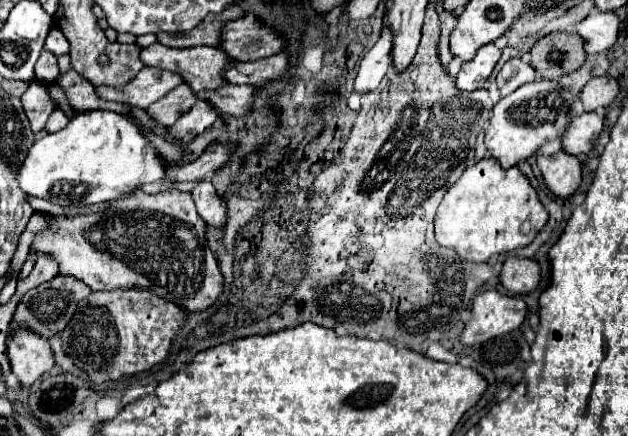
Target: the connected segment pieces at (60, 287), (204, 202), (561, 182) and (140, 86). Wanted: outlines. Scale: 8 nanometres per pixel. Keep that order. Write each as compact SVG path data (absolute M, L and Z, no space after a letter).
M58 274L50 282L44 282L38 288L32 288L32 292L28 292L24 296L20 306L16 308L16 316L14 316L10 326L16 328L16 324L28 324L28 328L32 328L34 332L40 332L40 336L52 338L56 332L64 330L64 326L72 318L78 302L84 300L84 296L88 296L90 292L92 290L86 284L80 284L78 280L72 280L70 276L60 276Z
M204 178L204 180L196 182L196 186L194 186L194 190L190 194L192 194L194 202L196 202L200 218L206 224L218 226L218 228L222 228L226 224L226 206L218 198L218 194L216 194L210 178Z
M538 152L538 168L546 186L560 198L570 196L582 182L580 160L568 156L566 152L556 152L552 156L544 156L542 152Z
M142 68L140 74L130 80L124 88L98 86L94 88L98 98L104 102L126 104L130 108L148 108L148 104L166 96L172 88L180 86L182 80L174 72L164 72L160 68Z

